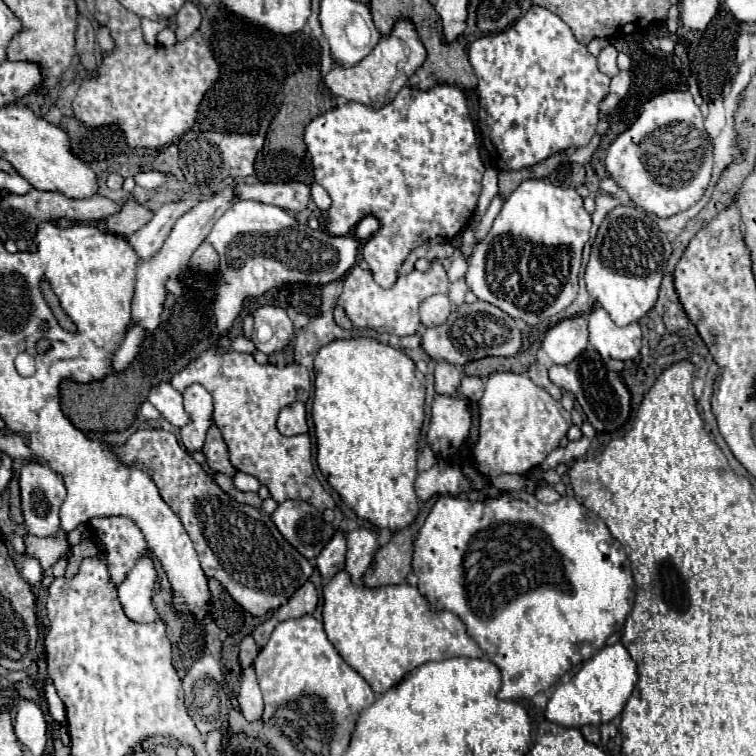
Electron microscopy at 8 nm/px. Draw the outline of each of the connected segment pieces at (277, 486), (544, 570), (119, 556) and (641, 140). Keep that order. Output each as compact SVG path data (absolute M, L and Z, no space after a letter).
M213 347L171 379L171 385L181 393L193 383L203 385L213 395L213 419L229 447L229 457L237 471L257 477L261 485L269 487L271 497L277 503L283 503L285 499L301 499L319 511L335 507L333 497L315 477L309 435L288 437L277 431L279 411L293 401L309 399L311 379L303 365L295 362L285 367L259 365L253 355L237 351L219 353L217 347Z
M507 491L495 499L483 499L483 501L469 501L461 497L439 497L417 535L413 547L413 573L419 577L417 589L429 601L431 609L451 611L453 615L457 615L465 623L469 637L475 639L483 649L483 653L487 655L487 659L499 667L503 677L501 691L497 693L499 699L529 699L541 691L551 689L551 685L561 675L581 665L585 659L589 659L589 655L595 655L605 645L607 637L621 629L621 623L625 625L627 613L633 609L633 599L635 599L635 583L633 583L631 563L625 555L625 549L611 535L605 521L597 513L585 509L575 497L561 497L559 501L545 505L539 503L533 493L525 493L525 491Z
M97 517L87 521L93 535L99 537L105 555L107 555L107 567L109 577L113 579L113 585L121 585L127 577L127 573L135 567L137 559L143 555L151 557L147 551L147 541L141 533L141 529L133 523L129 517Z
M667 91L649 99L637 121L611 143L605 165L611 179L647 213L671 217L695 205L711 179L713 147L691 93Z

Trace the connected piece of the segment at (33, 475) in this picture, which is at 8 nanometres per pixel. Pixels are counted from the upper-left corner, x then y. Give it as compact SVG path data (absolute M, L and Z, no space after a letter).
M27 463L21 469L19 485L21 485L21 503L23 503L23 515L25 515L27 531L31 535L35 535L35 537L57 535L57 531L61 529L59 507L61 507L61 503L63 503L63 499L67 495L67 489L63 485L61 475L57 475L55 471L51 471L43 463Z

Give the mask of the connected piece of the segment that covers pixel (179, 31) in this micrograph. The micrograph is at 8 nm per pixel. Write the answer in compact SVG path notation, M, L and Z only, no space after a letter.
M187 1L177 13L177 23L175 23L177 41L185 41L189 35L193 35L193 31L199 29L199 25L201 25L201 13L191 1Z

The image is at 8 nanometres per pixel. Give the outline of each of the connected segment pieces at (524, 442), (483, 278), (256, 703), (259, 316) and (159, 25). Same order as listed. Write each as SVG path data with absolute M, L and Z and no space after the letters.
M502 372L491 375L485 383L485 393L479 399L479 413L479 439L473 455L477 471L487 479L511 473L521 475L537 467L547 457L547 453L559 447L559 441L567 435L571 427L571 415L563 409L563 405L555 401L545 389L535 385L525 373Z
M527 179L527 181L523 181L523 183L505 199L505 203L503 203L503 207L501 207L501 213L497 215L497 219L495 219L489 235L485 237L483 243L479 243L479 245L473 249L473 255L471 255L471 259L469 259L469 271L465 273L465 281L467 281L469 289L471 289L481 301L499 307L501 311L505 311L505 313L507 313L509 317L513 317L513 319L523 319L523 321L525 321L527 325L531 325L531 327L533 327L533 325L539 325L539 323L543 323L545 319L557 315L559 311L563 311L565 307L569 307L569 305L575 301L577 291L579 291L579 285L577 285L577 283L579 283L581 255L583 255L585 243L589 241L589 229L591 229L591 215L583 209L583 197L581 197L574 188L555 187L555 185L551 185L551 183L545 183L543 179Z
M249 667L243 671L241 689L239 689L239 707L247 721L257 721L263 715L263 699L259 691L259 683L255 677L255 669Z
M263 305L255 313L255 329L253 329L253 343L259 351L271 355L281 351L293 339L293 323L285 309L275 305Z
M143 19L143 39L145 39L145 43L149 43L149 45L155 45L157 41L155 41L155 35L163 29L163 27L167 27L167 19L165 21L149 21L149 19Z

